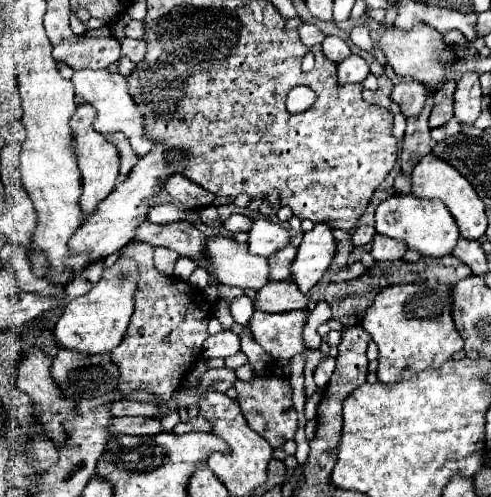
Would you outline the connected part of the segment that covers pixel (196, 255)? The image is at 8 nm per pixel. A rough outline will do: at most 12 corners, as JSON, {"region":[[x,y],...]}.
{"region":[[144,221],[136,239],[200,259],[204,235],[188,221]]}

